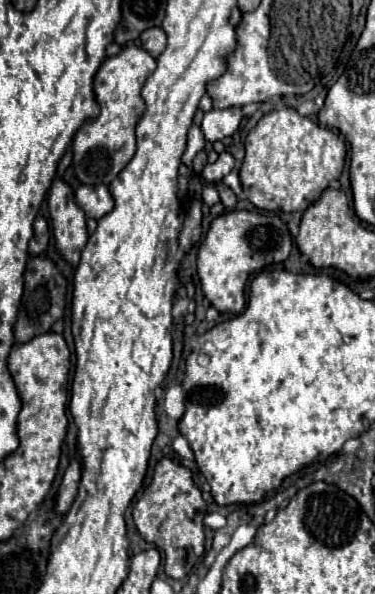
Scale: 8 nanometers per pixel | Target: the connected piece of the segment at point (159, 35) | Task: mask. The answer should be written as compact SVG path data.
M160 27L146 29L146 33L142 33L140 41L142 41L142 49L146 49L152 57L158 57L162 53L162 49L166 47L166 33Z

